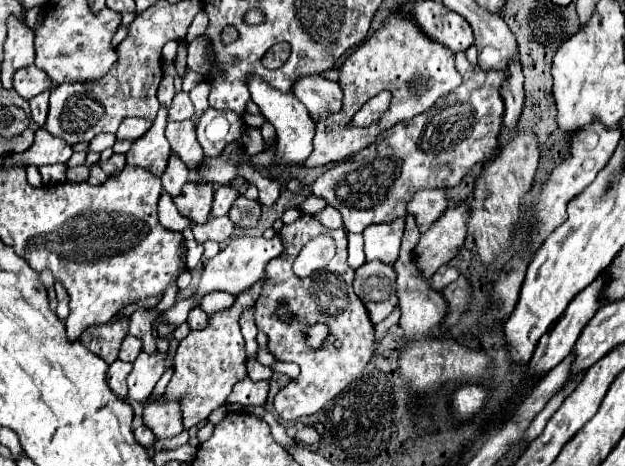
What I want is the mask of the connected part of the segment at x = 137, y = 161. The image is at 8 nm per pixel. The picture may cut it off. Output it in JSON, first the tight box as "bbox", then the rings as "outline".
{"bbox":[127,107,169,175],"outline":[[[161,107],[157,113],[157,119],[153,127],[133,141],[131,149],[127,151],[127,163],[129,165],[139,165],[151,171],[153,175],[163,175],[167,161],[169,161],[169,141],[165,139],[165,121],[167,121],[167,109]]]}

